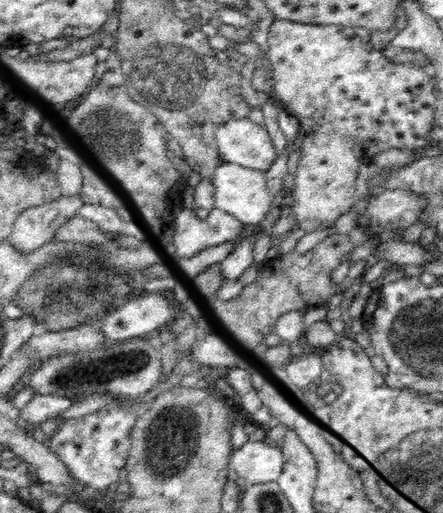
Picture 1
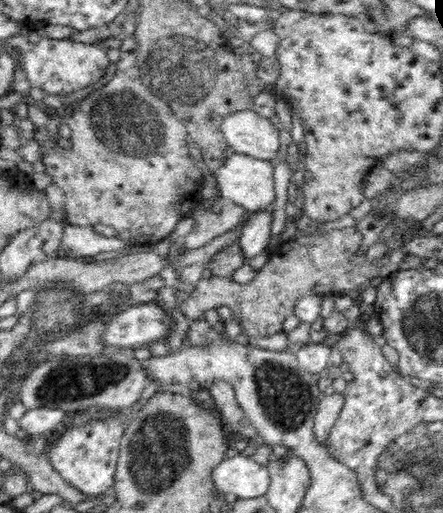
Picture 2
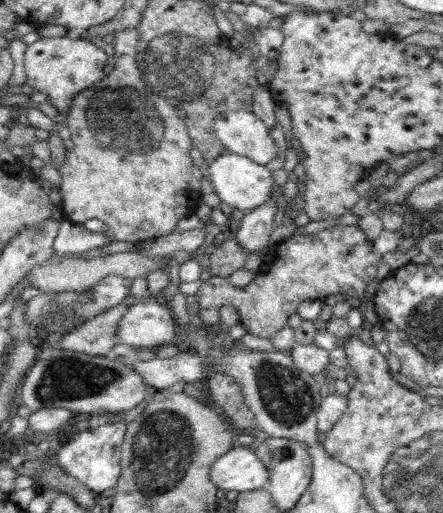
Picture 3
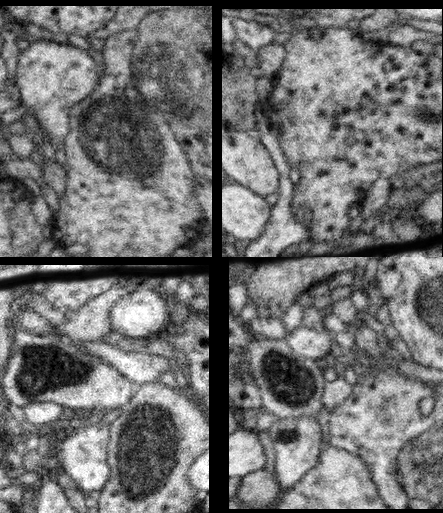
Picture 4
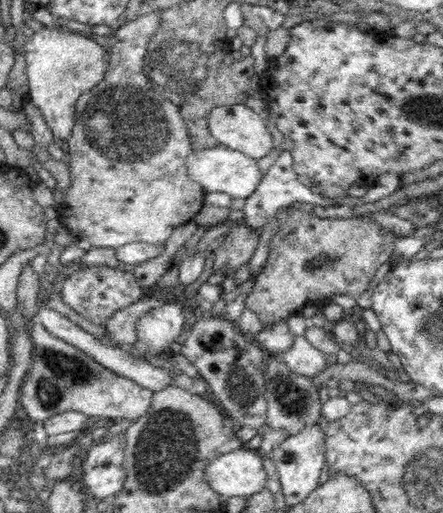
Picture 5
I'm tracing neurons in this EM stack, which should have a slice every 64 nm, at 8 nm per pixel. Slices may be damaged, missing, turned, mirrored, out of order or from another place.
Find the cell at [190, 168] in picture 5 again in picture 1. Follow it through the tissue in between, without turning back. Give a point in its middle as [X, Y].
[242, 192]

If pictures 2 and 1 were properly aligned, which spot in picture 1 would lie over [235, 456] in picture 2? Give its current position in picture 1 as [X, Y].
[248, 440]

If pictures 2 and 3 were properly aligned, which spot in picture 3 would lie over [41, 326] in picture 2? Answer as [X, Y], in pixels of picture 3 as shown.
[40, 325]

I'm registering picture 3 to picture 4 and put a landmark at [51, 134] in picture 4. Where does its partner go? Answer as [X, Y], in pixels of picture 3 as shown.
[56, 118]

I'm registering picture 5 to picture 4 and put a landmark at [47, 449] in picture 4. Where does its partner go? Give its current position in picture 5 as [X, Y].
[60, 461]

